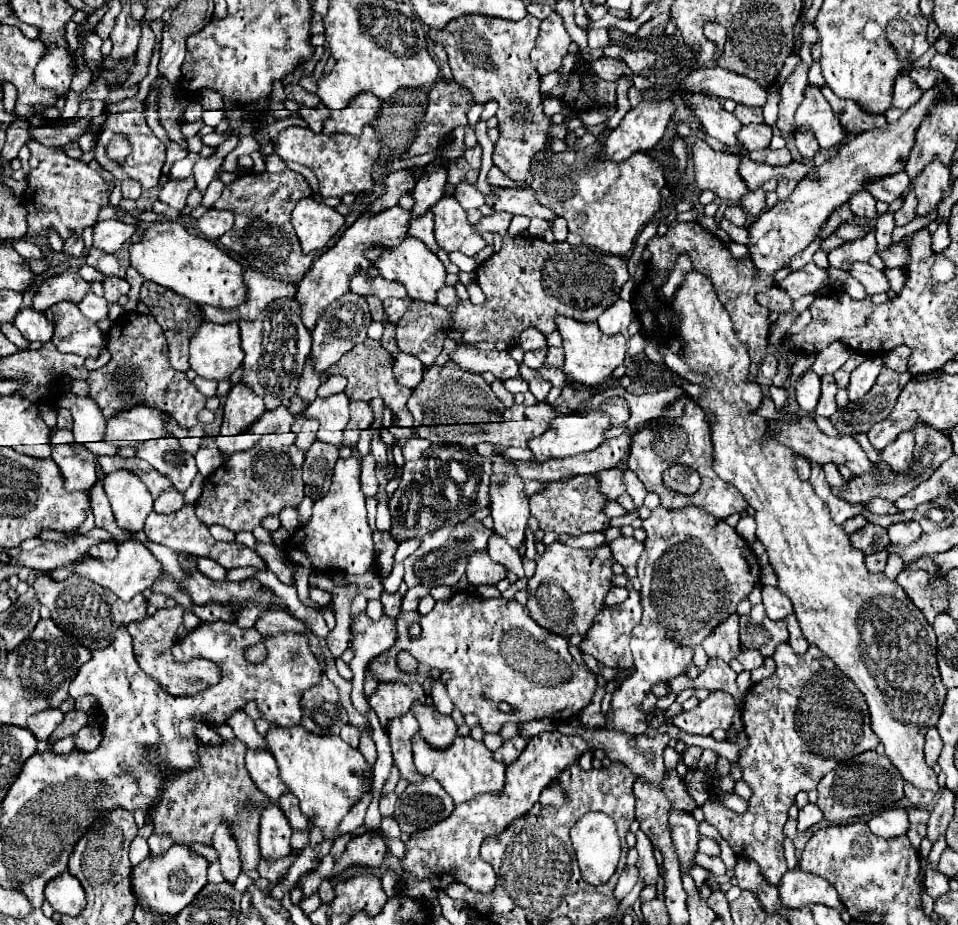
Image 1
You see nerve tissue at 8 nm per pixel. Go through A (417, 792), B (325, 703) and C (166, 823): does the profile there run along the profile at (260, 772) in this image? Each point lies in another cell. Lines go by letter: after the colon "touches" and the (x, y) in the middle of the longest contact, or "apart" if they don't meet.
A: apart
B: apart
C: touches (252, 779)

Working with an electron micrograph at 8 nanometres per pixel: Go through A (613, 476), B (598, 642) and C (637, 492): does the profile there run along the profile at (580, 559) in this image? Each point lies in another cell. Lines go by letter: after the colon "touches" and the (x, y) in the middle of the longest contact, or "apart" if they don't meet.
A: apart
B: touches (594, 620)
C: apart

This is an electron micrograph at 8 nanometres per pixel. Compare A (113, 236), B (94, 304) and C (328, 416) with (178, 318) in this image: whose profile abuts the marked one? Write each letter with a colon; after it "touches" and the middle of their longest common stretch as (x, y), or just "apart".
A: apart
B: apart
C: apart

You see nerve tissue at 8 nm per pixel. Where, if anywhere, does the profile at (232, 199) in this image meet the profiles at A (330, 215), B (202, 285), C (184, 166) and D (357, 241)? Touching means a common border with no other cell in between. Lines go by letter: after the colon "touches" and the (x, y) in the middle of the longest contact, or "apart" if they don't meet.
A: touches (295, 230)
B: touches (221, 246)
C: apart
D: touches (308, 271)

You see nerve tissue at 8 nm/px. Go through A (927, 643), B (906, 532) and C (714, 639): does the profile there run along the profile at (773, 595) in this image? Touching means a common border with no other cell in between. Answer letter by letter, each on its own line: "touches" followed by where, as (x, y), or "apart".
A: touches (787, 597)
B: apart
C: apart

